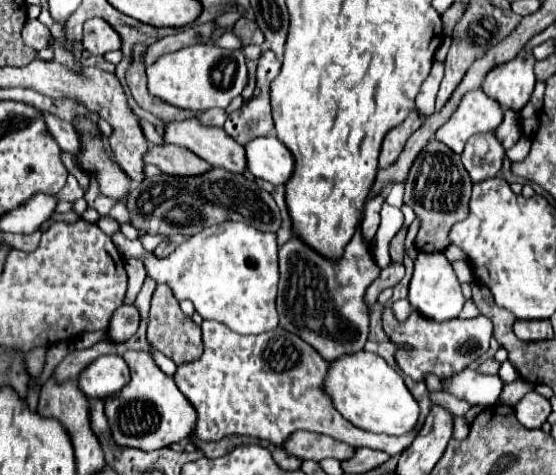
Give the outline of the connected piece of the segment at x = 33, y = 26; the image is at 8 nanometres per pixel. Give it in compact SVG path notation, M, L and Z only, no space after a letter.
M29 19L23 27L23 41L29 47L33 47L35 51L41 51L41 49L49 47L51 35L49 35L49 29L39 19Z

